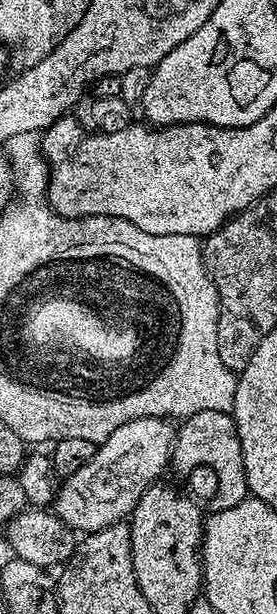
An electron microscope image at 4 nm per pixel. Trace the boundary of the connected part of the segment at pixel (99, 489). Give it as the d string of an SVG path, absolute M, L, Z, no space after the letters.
M143 417L127 421L127 425L119 425L119 429L115 429L115 433L111 433L111 437L104 439L94 450L91 461L87 461L83 469L75 469L75 473L64 476L63 482L57 488L57 497L51 504L52 510L75 533L102 531L112 523L128 520L145 490L154 486L155 481L160 480L157 478L164 473L165 467L167 471L170 466L174 438L174 424L166 418Z

